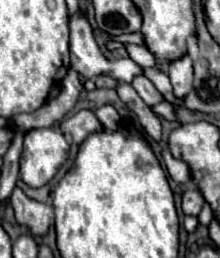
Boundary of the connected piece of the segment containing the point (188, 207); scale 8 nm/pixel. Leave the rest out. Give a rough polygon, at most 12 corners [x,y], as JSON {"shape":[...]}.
{"shape":[[193,186],[183,192],[183,214],[199,216],[203,198]]}

